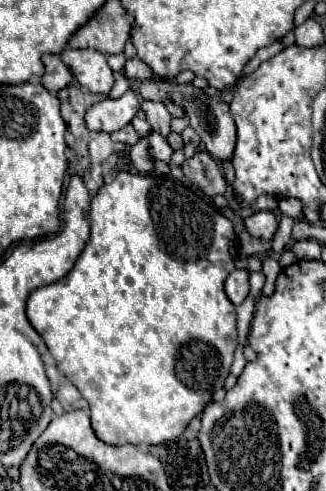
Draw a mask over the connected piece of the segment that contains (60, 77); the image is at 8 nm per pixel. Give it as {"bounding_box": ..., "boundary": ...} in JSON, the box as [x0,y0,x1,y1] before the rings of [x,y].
{"bounding_box":[41,53,73,93],"boundary":[[[45,53],[43,55],[43,63],[45,63],[45,73],[43,73],[41,83],[45,85],[45,89],[49,93],[57,93],[59,89],[67,87],[73,81],[73,75],[71,75],[69,67],[61,61],[59,55]]]}

